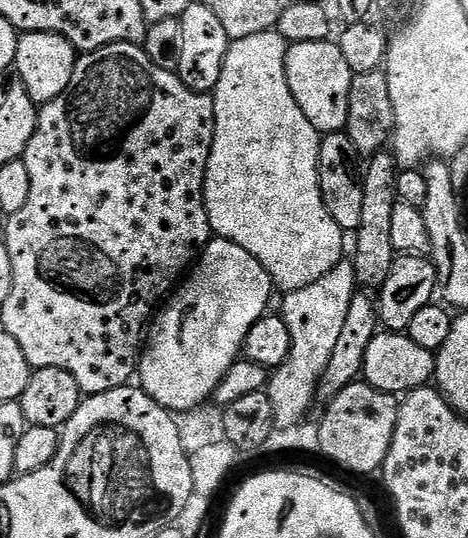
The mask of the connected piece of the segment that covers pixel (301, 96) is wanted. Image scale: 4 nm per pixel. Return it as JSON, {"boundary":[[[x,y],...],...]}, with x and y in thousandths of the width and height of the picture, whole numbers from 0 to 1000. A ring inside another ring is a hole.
{"boundary":[[[709,72],[639,76],[615,84],[609,99],[613,160],[622,160],[622,175],[630,190],[639,190],[639,204],[656,212],[656,227],[665,227],[677,245],[735,245],[746,217],[750,152],[756,139],[750,123],[741,123],[741,108],[733,108],[726,80]]]}

